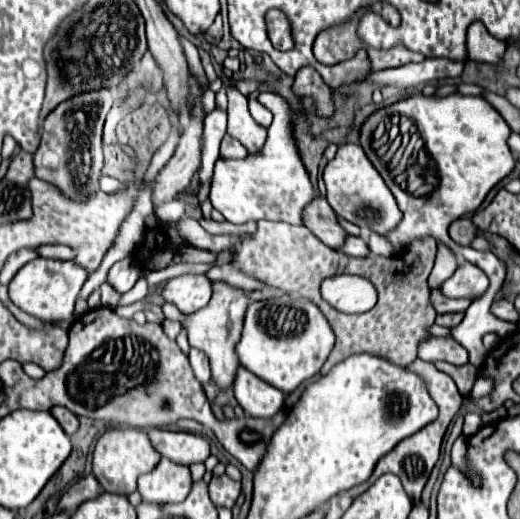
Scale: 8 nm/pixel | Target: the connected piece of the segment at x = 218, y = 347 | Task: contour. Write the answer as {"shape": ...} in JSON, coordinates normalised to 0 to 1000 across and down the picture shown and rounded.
{"shape":[[[412,541],[408,545],[408,576],[404,576],[404,584],[392,595],[369,603],[369,607],[346,603],[331,584],[315,584],[312,588],[312,599],[315,599],[319,615],[338,615],[358,634],[365,669],[381,669],[381,672],[388,672],[400,684],[404,707],[408,707],[408,730],[423,746],[446,746],[446,734],[454,726],[458,684],[454,684],[450,669],[462,657],[469,603],[477,595],[477,588],[481,588],[477,561],[465,557],[465,553],[438,549],[435,541]]]}

